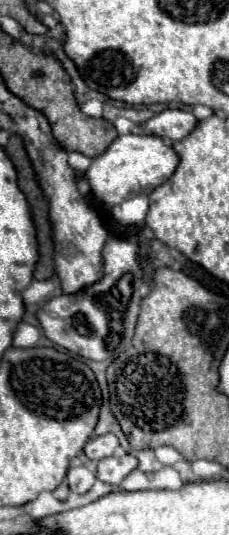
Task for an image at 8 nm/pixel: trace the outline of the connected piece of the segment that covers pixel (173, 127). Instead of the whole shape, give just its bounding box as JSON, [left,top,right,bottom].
[142,109,198,141]

